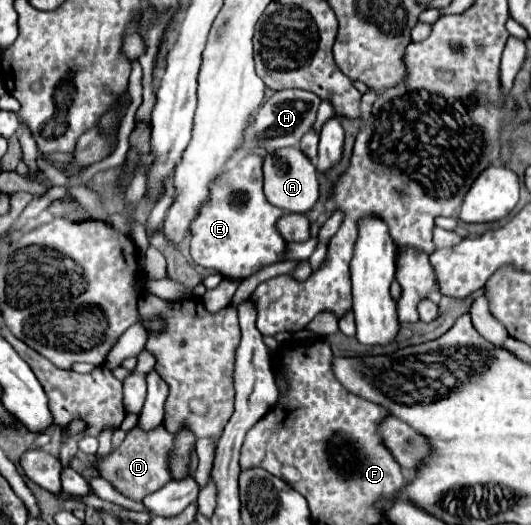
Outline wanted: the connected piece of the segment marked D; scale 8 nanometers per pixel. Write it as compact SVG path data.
M135 425L121 447L109 453L105 459L97 459L99 473L109 479L123 495L149 495L157 489L161 489L165 483L169 483L169 471L167 471L167 453L173 445L173 435L165 429L165 425L157 425L151 431L143 431L139 425Z

